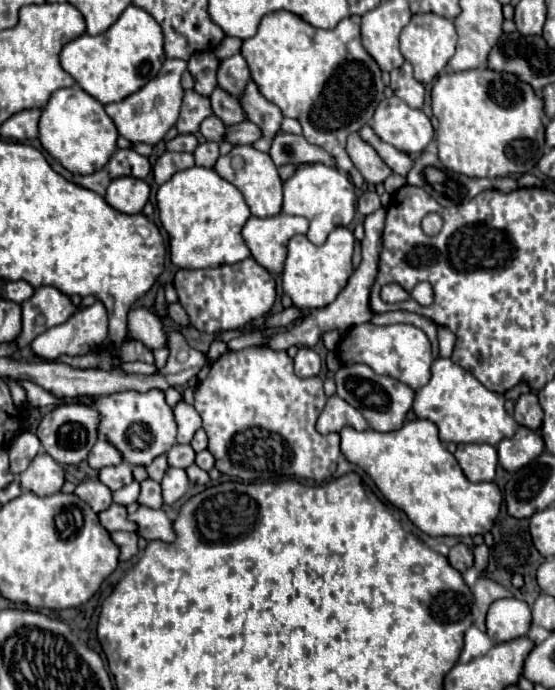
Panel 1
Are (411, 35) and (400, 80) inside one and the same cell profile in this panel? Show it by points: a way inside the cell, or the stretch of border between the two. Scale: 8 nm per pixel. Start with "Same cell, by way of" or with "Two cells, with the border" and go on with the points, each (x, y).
Two cells, with the border (406, 60), (409, 61), (409, 63), (411, 63), (412, 65), (415, 79), (424, 84)

